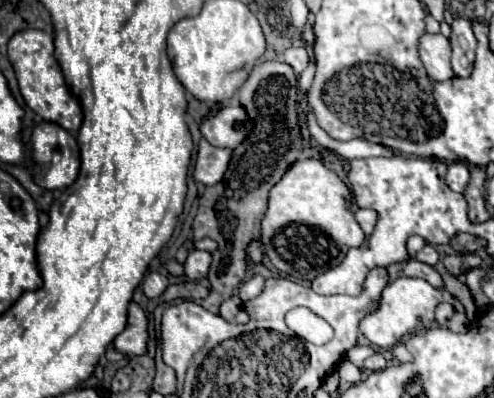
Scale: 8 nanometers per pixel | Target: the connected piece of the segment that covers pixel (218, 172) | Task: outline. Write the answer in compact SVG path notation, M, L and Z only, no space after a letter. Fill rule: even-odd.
M201 139L195 161L195 173L193 173L195 181L201 181L203 185L219 183L227 171L231 155L233 155L231 149L213 147L207 139Z

